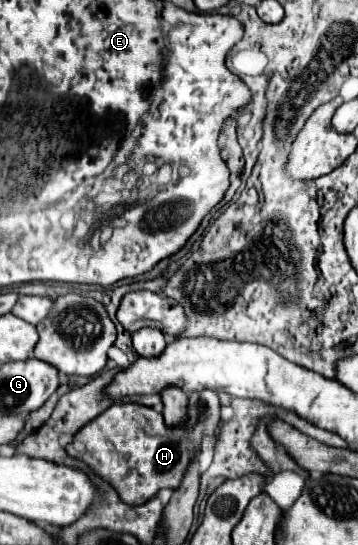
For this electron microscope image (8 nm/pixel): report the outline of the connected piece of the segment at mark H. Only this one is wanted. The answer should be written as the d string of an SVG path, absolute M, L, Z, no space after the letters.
M212 390L190 394L188 422L178 428L166 428L160 412L132 404L116 402L110 410L102 412L94 422L88 422L74 440L66 446L66 452L88 464L102 480L114 486L120 500L130 506L140 506L154 498L162 488L178 488L186 466L206 434L216 434L220 428L220 402Z

